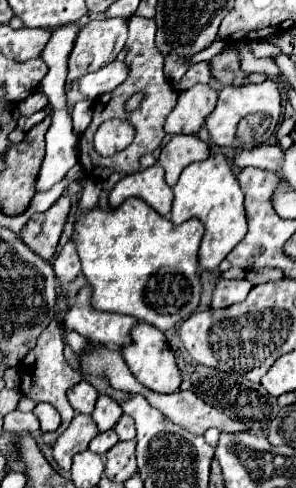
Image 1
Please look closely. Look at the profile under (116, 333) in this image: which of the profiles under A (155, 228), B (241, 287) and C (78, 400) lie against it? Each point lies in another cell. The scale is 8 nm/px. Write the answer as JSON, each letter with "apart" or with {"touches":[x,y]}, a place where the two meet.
{"A":{"touches":[107,311]},"B":"apart","C":"apart"}

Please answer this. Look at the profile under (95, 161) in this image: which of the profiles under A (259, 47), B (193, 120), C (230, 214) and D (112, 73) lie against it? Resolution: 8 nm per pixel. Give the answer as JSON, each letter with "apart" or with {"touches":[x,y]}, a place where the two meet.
{"A":"apart","B":{"touches":[170,112]},"C":"apart","D":{"touches":[118,84]}}

